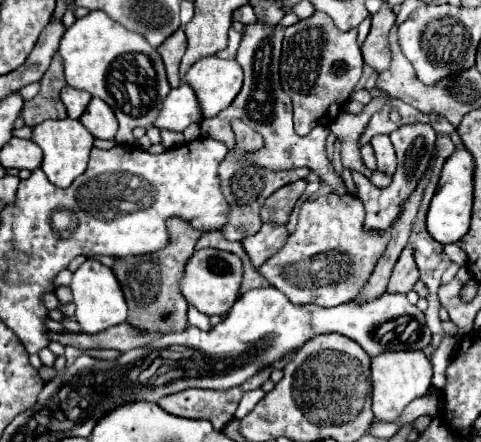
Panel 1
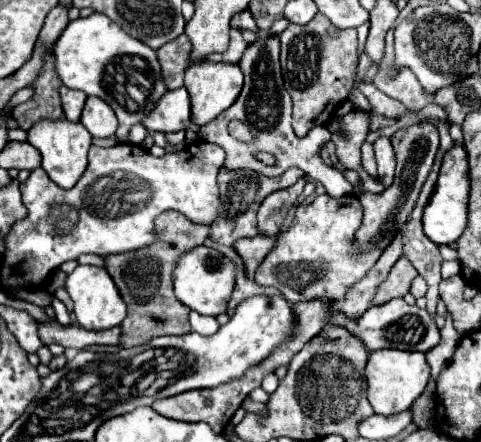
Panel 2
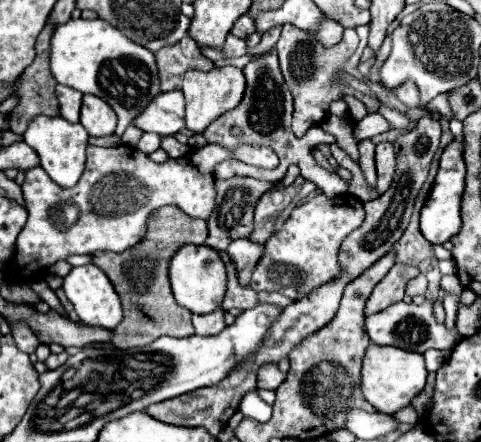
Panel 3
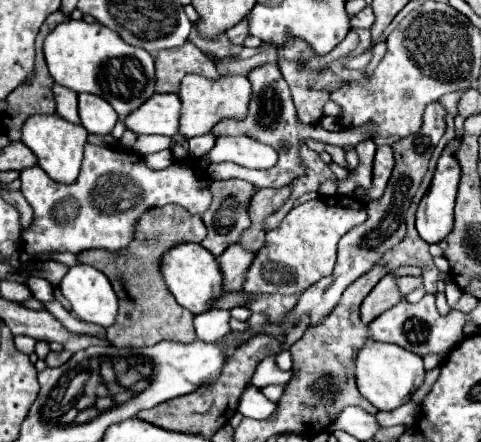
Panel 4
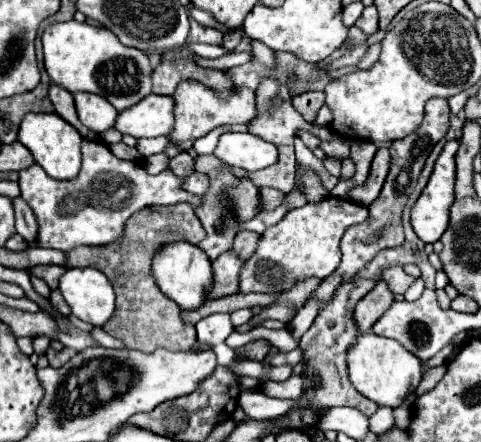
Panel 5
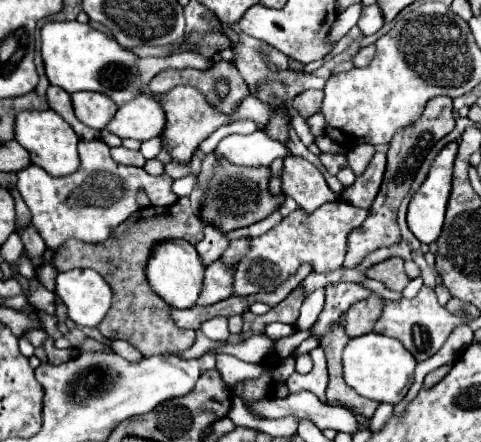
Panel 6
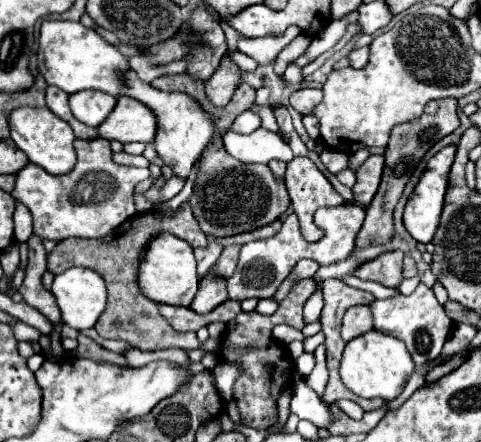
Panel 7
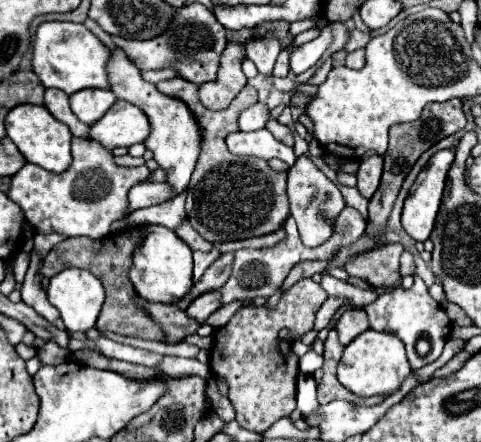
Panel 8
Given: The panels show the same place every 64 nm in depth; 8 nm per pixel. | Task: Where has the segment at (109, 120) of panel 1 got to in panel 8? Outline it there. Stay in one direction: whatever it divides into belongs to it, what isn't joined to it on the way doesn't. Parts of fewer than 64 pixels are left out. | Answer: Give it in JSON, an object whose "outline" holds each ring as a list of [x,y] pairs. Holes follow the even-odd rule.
{"outline":[[[92,88],[92,90],[80,90],[70,96],[70,108],[72,112],[84,122],[84,124],[94,124],[104,116],[104,112],[116,102],[116,96],[112,96],[110,90],[104,88]]]}

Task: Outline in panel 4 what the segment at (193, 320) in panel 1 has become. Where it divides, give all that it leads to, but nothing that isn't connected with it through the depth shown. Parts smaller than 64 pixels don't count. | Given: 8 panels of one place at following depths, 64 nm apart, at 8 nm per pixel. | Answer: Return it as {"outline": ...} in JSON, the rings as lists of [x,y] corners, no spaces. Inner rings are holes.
{"outline":[[[208,310],[194,318],[194,328],[198,334],[198,340],[218,344],[222,354],[226,356],[224,336],[230,334],[230,312],[228,310]]]}

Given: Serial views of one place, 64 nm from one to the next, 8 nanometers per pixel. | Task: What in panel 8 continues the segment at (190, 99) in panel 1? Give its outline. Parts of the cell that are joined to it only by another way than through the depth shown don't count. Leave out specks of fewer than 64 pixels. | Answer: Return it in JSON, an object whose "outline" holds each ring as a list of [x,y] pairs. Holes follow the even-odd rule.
{"outline":[[[116,100],[112,108],[90,126],[88,138],[102,144],[106,150],[132,146],[148,136],[148,118],[140,108],[124,100]]]}

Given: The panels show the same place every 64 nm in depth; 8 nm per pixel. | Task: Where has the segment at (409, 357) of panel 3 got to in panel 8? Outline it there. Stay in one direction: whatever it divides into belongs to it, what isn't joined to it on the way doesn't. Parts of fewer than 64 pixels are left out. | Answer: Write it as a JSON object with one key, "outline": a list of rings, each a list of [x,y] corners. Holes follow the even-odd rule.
{"outline":[[[366,330],[344,348],[344,356],[338,364],[338,380],[344,388],[348,388],[352,394],[362,396],[362,398],[368,398],[374,394],[390,396],[392,392],[400,388],[400,384],[404,382],[410,370],[412,368],[408,368],[404,344],[400,344],[396,336],[388,332]]]}

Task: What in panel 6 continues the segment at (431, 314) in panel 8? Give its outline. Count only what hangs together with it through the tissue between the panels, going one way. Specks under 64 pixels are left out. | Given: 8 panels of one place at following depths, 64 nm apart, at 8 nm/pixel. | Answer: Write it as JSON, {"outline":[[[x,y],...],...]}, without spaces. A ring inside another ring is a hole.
{"outline":[[[422,286],[420,288],[420,294],[416,298],[402,298],[402,300],[388,300],[384,302],[384,308],[382,308],[382,314],[374,326],[374,332],[378,334],[386,334],[386,336],[392,336],[392,338],[398,338],[408,352],[412,352],[412,356],[422,362],[426,358],[430,358],[432,354],[436,354],[442,344],[446,342],[446,338],[450,336],[450,332],[462,324],[464,318],[460,316],[454,316],[450,314],[444,306],[438,304],[436,300],[436,294],[432,288],[426,288]]]}

